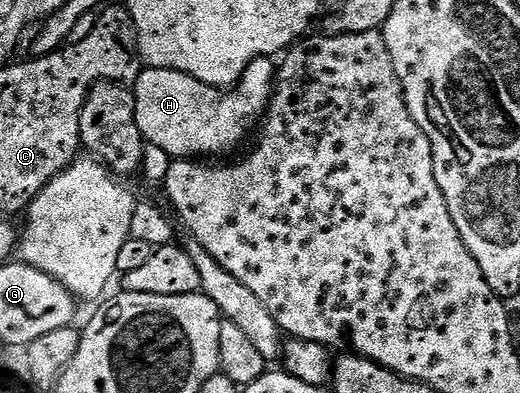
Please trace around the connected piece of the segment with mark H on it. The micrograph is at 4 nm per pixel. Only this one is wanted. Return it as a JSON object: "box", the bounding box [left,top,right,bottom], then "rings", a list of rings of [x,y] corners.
{"box":[134,57,277,160],"rings":[[[271,57],[256,58],[248,67],[240,81],[236,83],[234,88],[225,89],[223,92],[219,86],[211,86],[210,84],[202,84],[202,80],[195,78],[193,74],[183,74],[177,70],[166,70],[163,68],[144,68],[141,69],[138,80],[134,83],[134,93],[136,96],[136,123],[142,132],[145,143],[149,147],[157,146],[164,154],[169,154],[169,159],[172,160],[208,160],[211,159],[211,154],[228,154],[231,150],[236,150],[248,138],[248,133],[257,129],[258,123],[263,119],[267,109],[268,102],[272,99],[272,88],[276,81],[277,67],[272,66],[273,59]]]}

